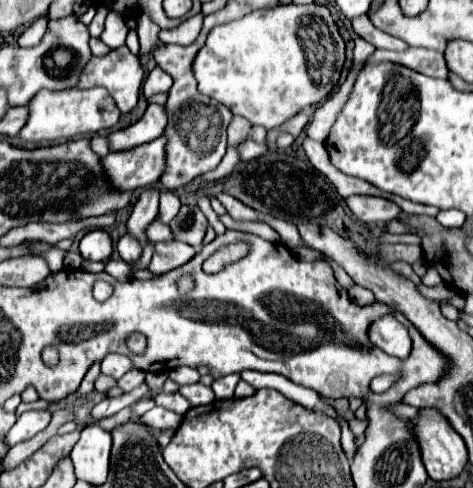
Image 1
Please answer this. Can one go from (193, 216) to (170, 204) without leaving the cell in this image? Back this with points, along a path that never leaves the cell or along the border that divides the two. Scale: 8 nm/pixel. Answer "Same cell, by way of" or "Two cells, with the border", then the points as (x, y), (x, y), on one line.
Two cells, with the border (170, 225), (171, 221), (173, 221), (173, 219), (176, 217), (176, 214), (179, 214), (179, 211), (181, 210), (182, 206)

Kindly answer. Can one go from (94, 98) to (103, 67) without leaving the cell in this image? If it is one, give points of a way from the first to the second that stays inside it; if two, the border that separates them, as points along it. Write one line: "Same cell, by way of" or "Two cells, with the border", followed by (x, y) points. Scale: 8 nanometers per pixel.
Two cells, with the border (76, 88), (89, 90), (95, 87), (104, 87), (117, 104), (123, 116)

